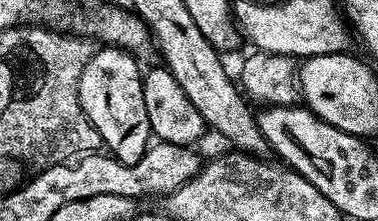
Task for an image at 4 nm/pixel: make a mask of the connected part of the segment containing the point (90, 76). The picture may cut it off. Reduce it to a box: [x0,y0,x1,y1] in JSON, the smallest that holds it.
[79,45,152,165]

